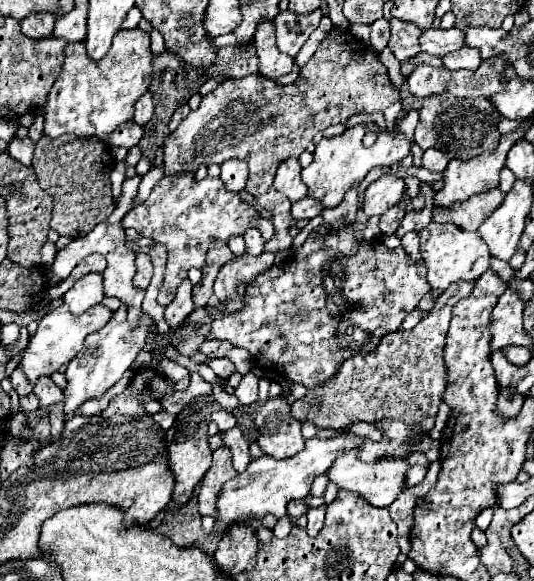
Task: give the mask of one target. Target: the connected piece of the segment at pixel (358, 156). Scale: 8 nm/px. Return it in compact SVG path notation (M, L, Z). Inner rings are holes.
M395 120L393 128L371 130L369 124L361 122L353 128L347 128L343 134L339 134L335 138L323 138L313 152L313 162L301 170L301 180L309 188L309 196L323 202L325 208L335 208L343 202L345 192L355 182L361 182L373 168L393 166L393 164L401 162L411 150L411 140L399 130L399 124L401 124L401 120ZM369 132L373 132L377 136L377 140L373 146L365 148L363 138Z

